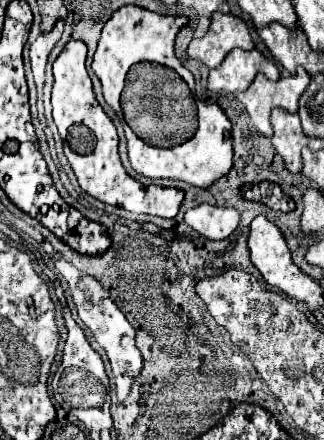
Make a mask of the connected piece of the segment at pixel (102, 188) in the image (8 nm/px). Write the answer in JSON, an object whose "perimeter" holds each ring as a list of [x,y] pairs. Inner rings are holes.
{"perimeter":[[[70,41],[54,61],[54,87],[52,87],[54,123],[60,131],[62,141],[66,143],[64,155],[72,165],[78,185],[88,195],[100,199],[102,203],[118,205],[132,213],[146,213],[172,219],[178,213],[178,207],[184,199],[184,191],[174,187],[156,187],[156,185],[146,187],[124,171],[118,157],[116,127],[94,97],[92,81],[88,77],[84,61],[86,61],[86,45],[82,41]]]}

